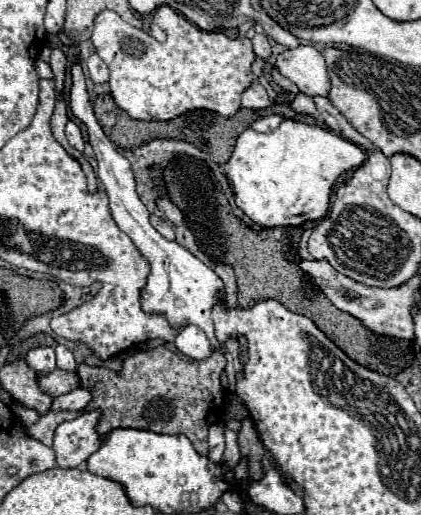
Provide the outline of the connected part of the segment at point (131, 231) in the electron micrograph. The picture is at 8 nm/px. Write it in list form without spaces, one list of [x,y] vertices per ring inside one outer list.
[[[79,62],[73,64],[71,76],[73,76],[73,86],[69,92],[69,106],[71,106],[73,116],[87,126],[89,142],[91,142],[91,146],[95,150],[95,158],[97,158],[97,168],[99,168],[97,176],[103,182],[105,192],[109,196],[113,220],[133,240],[137,250],[151,264],[147,288],[143,290],[143,296],[141,296],[143,310],[145,312],[163,312],[173,328],[179,328],[185,324],[195,324],[207,334],[213,348],[221,348],[221,344],[217,342],[217,338],[213,334],[213,320],[211,320],[211,308],[213,308],[213,304],[217,304],[217,294],[223,290],[221,278],[211,268],[207,268],[199,258],[195,258],[189,250],[185,250],[177,242],[165,240],[151,226],[149,212],[135,192],[135,178],[133,178],[133,170],[131,170],[129,160],[123,154],[119,154],[119,150],[115,150],[113,142],[103,134],[103,130],[95,118],[93,104],[89,100],[89,92],[87,92],[87,84],[85,84],[85,76],[83,76]]]

